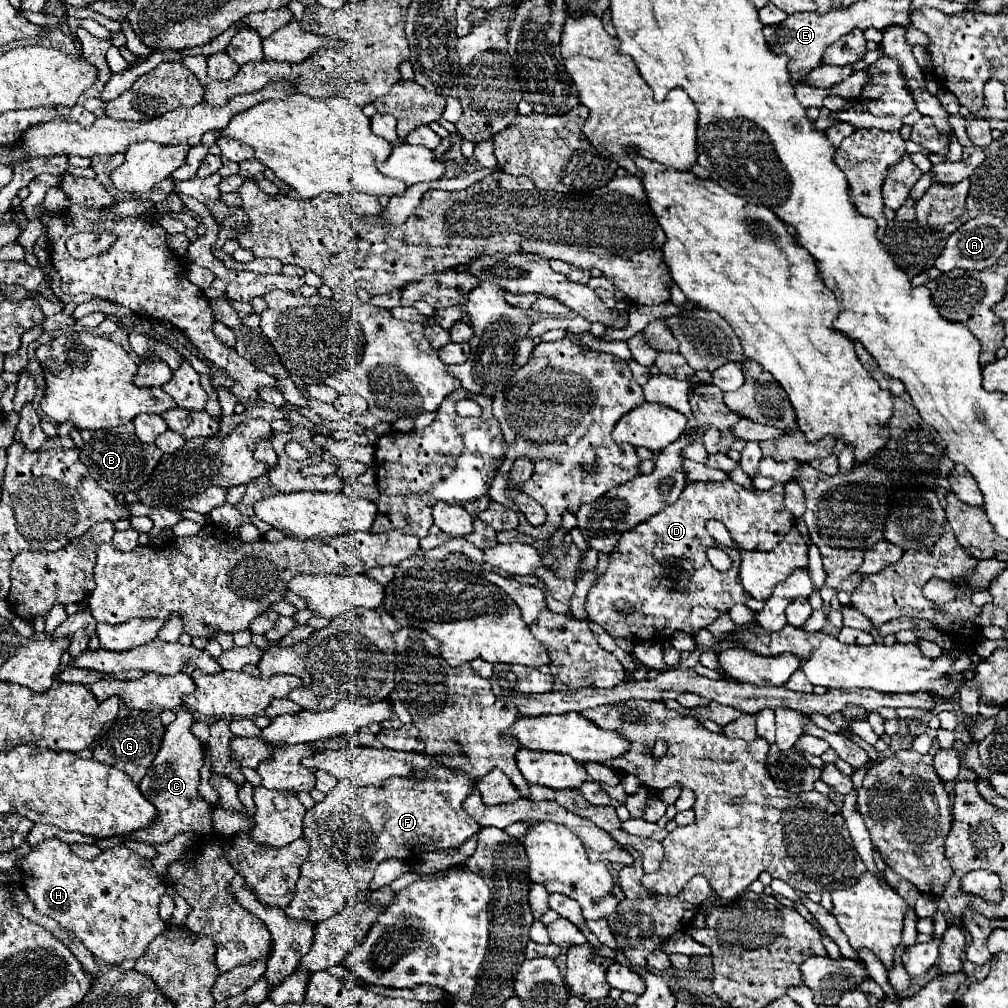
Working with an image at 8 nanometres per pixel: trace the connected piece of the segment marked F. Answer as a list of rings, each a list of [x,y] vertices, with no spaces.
[[[442,766],[426,768],[426,780],[412,782],[412,776],[400,778],[392,776],[382,786],[364,786],[352,784],[350,780],[340,780],[322,802],[304,814],[304,838],[310,844],[310,856],[300,868],[300,878],[296,882],[296,892],[292,902],[286,908],[286,914],[292,918],[308,918],[310,922],[320,922],[340,912],[348,898],[360,892],[366,892],[374,870],[382,860],[388,858],[410,858],[418,852],[426,850],[442,850],[442,848],[458,848],[466,842],[480,826],[462,810],[462,802],[472,792],[474,780],[454,774]]]

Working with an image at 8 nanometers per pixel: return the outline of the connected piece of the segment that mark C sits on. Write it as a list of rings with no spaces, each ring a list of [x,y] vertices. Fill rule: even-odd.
[[[188,710],[176,712],[176,720],[166,726],[162,746],[146,770],[146,776],[142,778],[140,792],[156,806],[158,818],[156,822],[146,828],[138,830],[128,835],[115,836],[111,838],[98,839],[96,845],[102,850],[126,843],[136,839],[150,846],[158,846],[164,842],[170,842],[178,834],[184,832],[194,832],[194,834],[208,834],[212,830],[212,806],[200,796],[198,786],[200,786],[200,768],[204,766],[204,744],[192,734],[190,726],[196,722],[194,714]]]

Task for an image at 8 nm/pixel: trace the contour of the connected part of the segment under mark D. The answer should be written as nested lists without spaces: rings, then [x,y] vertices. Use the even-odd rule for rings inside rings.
[[[732,480],[688,484],[686,490],[680,494],[680,498],[672,506],[652,516],[648,522],[640,522],[640,526],[626,530],[620,536],[616,550],[610,554],[608,570],[600,576],[598,584],[590,588],[588,592],[588,600],[586,600],[588,620],[598,622],[614,640],[626,640],[632,644],[642,638],[648,638],[650,630],[658,638],[670,638],[676,630],[696,634],[700,628],[716,620],[720,614],[728,612],[730,606],[750,600],[750,594],[738,584],[740,552],[742,550],[772,550],[784,538],[784,534],[792,528],[792,524],[794,524],[794,518],[784,508],[784,486],[772,486],[772,490],[760,492],[760,490],[746,490]],[[708,520],[720,520],[728,528],[736,544],[734,548],[724,548],[724,552],[732,558],[732,568],[726,574],[712,568],[710,560],[706,558],[706,548],[716,544],[714,538],[706,532]],[[618,600],[624,600],[626,604],[630,604],[632,608],[630,614],[616,610]]]

